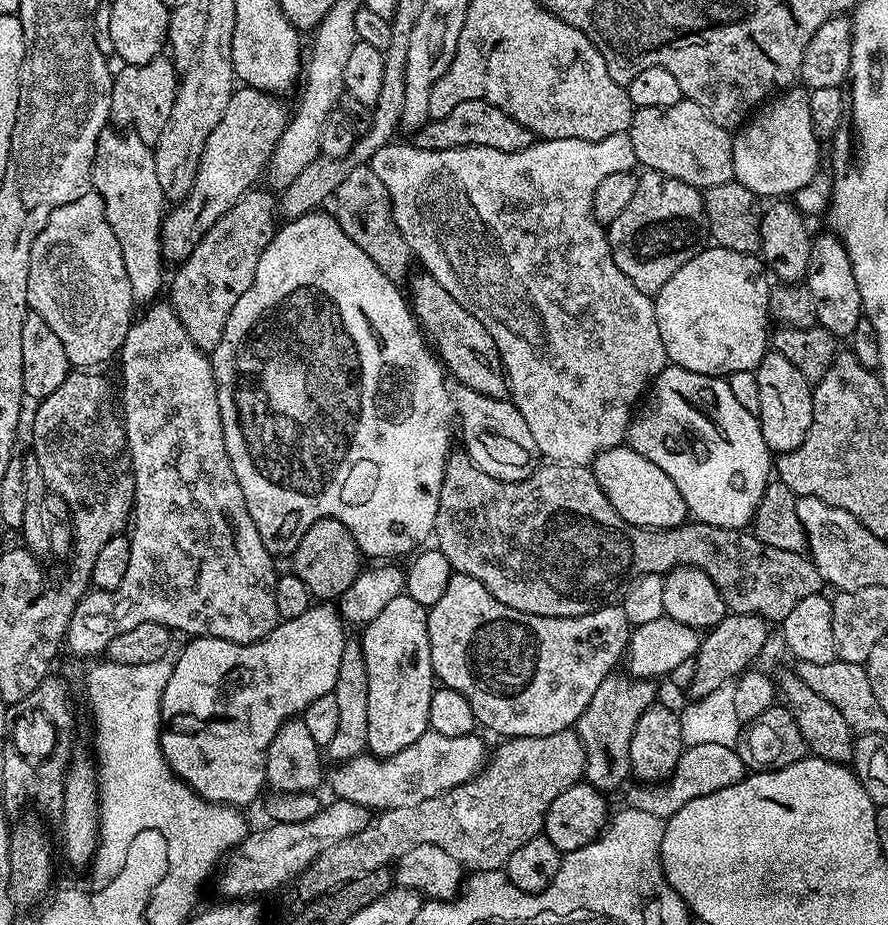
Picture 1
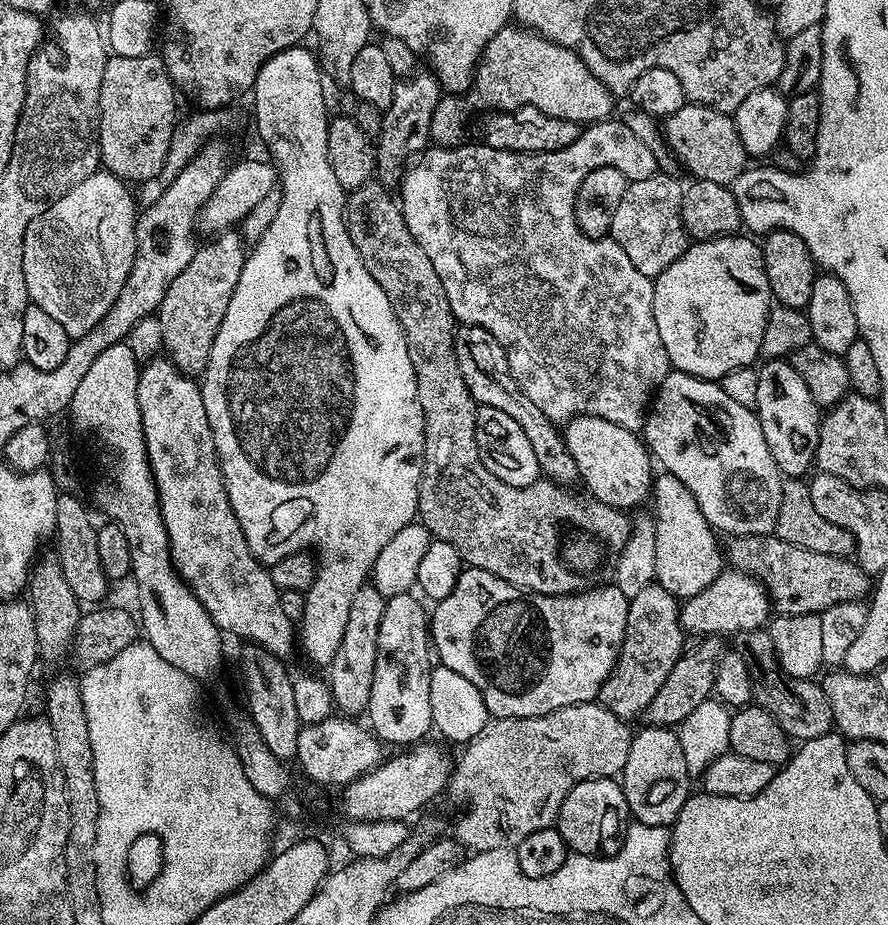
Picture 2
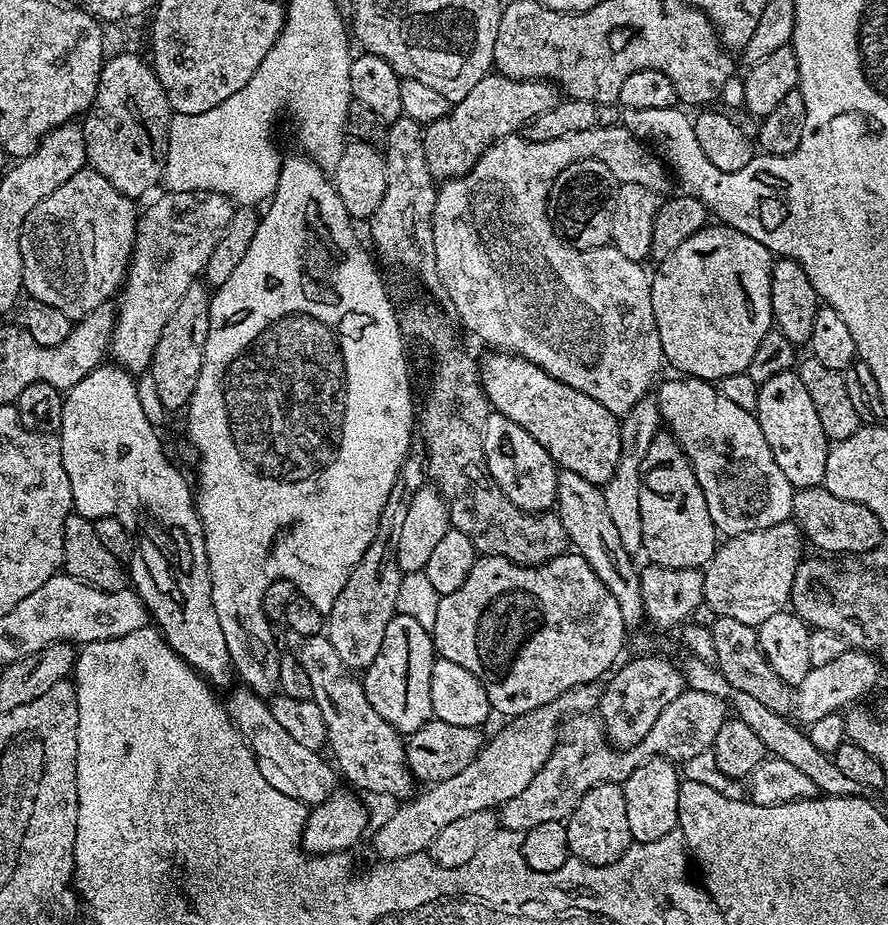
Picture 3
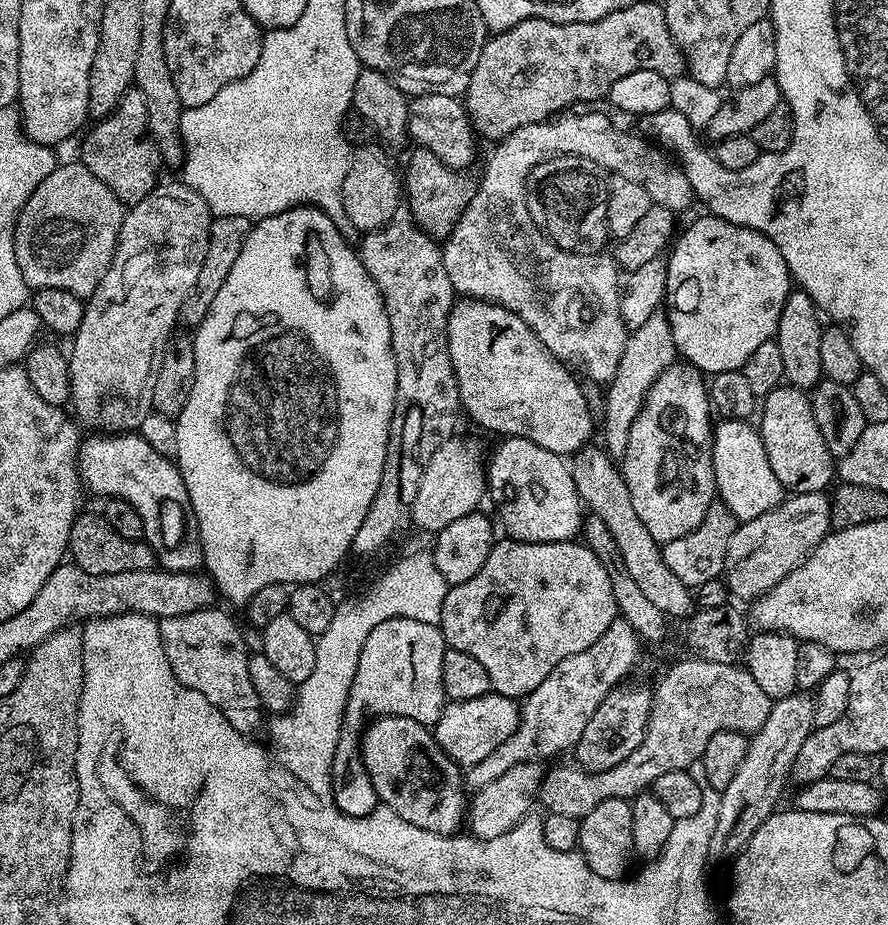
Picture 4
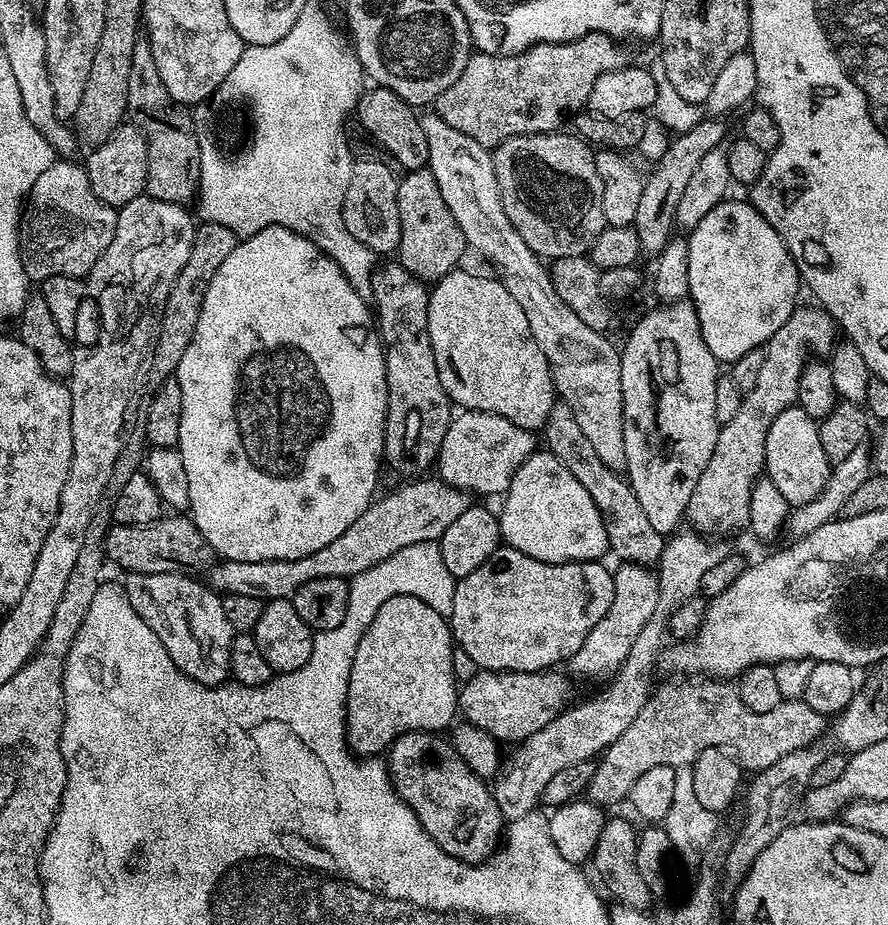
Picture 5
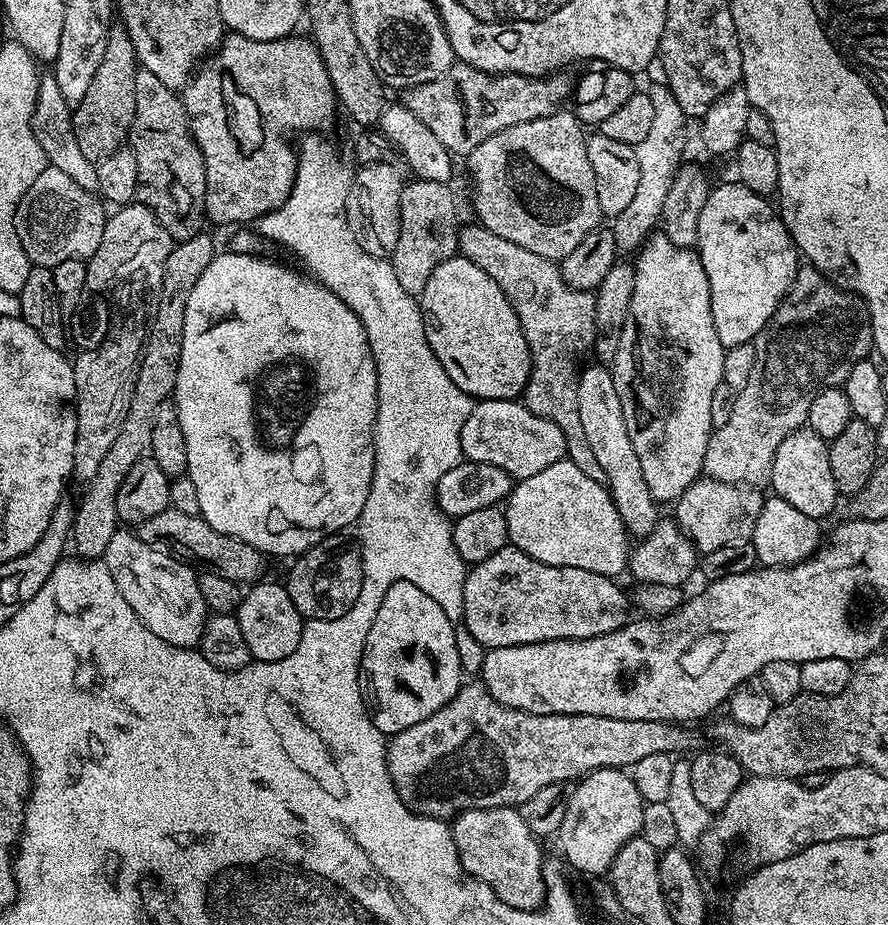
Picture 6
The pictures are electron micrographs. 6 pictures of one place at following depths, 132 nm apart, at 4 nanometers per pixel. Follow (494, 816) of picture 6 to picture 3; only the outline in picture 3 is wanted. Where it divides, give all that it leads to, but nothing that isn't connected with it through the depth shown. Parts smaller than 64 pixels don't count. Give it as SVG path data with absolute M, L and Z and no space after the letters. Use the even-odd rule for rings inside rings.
M327 635L297 636L294 643L296 645L290 648L291 655L296 656L298 662L302 662L302 670L306 670L306 675L310 677L311 700L318 706L318 710L322 710L322 722L326 722L326 734L328 735L327 747L332 748L333 757L331 756L331 759L339 775L343 779L345 776L353 784L351 785L353 789L365 788L366 791L377 792L380 796L393 796L396 802L407 801L414 792L412 789L414 777L408 765L405 737L397 732L394 726L390 726L390 722L386 722L386 718L382 718L382 714L378 714L374 706L370 706L364 693L363 683L357 677L355 680L352 677L355 675L342 663L338 654L334 654L334 646L330 646Z

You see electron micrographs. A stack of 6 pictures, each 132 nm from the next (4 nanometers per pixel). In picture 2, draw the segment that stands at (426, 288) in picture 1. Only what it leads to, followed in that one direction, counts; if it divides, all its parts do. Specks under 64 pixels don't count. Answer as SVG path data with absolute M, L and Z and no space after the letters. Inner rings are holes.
M460 324L456 329L456 357L458 370L462 370L462 378L466 382L466 390L476 400L477 405L502 410L509 418L514 418L518 426L522 426L522 434L530 442L534 450L534 458L538 458L541 477L555 481L556 484L572 486L579 481L578 465L566 446L561 429L518 386L514 374L510 370L510 362L506 358L506 350L490 330L477 324Z

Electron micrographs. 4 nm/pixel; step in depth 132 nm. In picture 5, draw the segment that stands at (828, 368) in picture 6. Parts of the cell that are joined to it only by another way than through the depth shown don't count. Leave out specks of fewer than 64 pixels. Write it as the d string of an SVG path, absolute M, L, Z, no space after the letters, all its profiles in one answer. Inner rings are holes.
M797 306L764 345L764 361L758 382L754 390L744 393L738 414L720 426L718 442L714 442L714 454L710 454L710 462L706 462L706 470L702 470L698 486L694 486L694 494L690 494L684 515L695 531L712 534L708 532L736 532L739 528L748 528L750 494L764 472L766 430L770 430L770 422L774 422L782 410L797 403L800 375L809 363L808 355L817 352L820 355L817 357L827 357L837 343L836 332L838 336L836 321L823 308Z

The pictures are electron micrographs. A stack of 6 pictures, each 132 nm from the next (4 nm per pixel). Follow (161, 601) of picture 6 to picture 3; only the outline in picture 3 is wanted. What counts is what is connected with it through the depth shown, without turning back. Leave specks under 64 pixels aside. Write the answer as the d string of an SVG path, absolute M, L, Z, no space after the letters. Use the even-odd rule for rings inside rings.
M243 686L237 688L232 701L227 701L226 708L230 713L232 725L238 729L240 737L256 757L256 765L262 778L266 778L266 782L270 782L274 790L282 790L282 794L301 800L306 806L324 803L333 792L337 791L337 769L327 759L324 761L320 752L298 743L274 719L274 714L270 714L270 703L265 697L255 696L251 690Z

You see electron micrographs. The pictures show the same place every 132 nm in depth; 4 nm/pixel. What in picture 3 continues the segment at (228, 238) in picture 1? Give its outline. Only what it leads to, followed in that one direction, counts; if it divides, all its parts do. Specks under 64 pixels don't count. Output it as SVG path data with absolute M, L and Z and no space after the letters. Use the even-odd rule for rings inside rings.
M197 282L182 294L174 314L166 318L162 338L154 350L150 374L154 378L154 387L158 389L158 398L169 413L187 409L192 401L194 386L198 386L198 374L202 374L202 362L206 354L206 338L210 334L210 302L212 297L203 283Z

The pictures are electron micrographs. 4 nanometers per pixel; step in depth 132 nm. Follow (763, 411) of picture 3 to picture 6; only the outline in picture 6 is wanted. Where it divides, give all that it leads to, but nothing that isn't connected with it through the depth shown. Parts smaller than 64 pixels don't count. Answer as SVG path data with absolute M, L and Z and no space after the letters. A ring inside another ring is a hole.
M810 427L799 428L784 439L778 446L778 454L774 454L772 474L770 477L771 491L781 496L794 510L802 510L810 518L823 521L836 508L838 493L834 486L834 474L830 471L828 444Z

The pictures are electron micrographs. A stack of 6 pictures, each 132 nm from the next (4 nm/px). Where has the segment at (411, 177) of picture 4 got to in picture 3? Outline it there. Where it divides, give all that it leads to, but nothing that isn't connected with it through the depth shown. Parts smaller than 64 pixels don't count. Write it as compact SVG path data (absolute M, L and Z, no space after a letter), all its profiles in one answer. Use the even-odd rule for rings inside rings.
M499 74L484 76L466 98L455 101L446 115L424 128L426 166L430 166L433 180L443 182L465 176L486 149L502 138L517 135L534 114L548 112L557 103L557 89L546 80L515 80Z

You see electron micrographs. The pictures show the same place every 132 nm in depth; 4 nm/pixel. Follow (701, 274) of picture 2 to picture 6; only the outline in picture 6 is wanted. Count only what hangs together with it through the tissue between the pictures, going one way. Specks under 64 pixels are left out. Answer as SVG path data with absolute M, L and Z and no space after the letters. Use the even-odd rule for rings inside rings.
M739 182L720 184L709 191L706 206L702 206L702 215L698 217L694 248L700 254L706 278L710 282L710 310L714 318L714 330L724 349L753 343L766 322L770 322L774 310L778 310L782 298L796 277L796 243L781 222L777 209L773 205L771 208L768 203L765 197L754 194L754 190Z

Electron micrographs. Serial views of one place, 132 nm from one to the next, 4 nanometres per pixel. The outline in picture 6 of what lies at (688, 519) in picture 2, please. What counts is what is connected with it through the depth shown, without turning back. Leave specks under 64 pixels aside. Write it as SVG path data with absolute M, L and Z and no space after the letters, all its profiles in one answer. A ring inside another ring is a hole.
M652 234L647 237L634 260L634 294L630 298L628 321L622 330L622 338L618 350L614 354L610 371L614 378L614 390L618 390L618 402L622 402L622 418L626 422L626 430L630 433L630 442L638 453L638 463L642 465L642 474L646 478L646 486L650 486L650 494L657 502L675 502L680 499L686 489L703 473L706 446L712 437L710 422L710 401L714 398L714 390L724 382L722 378L722 362L724 347L718 342L718 334L714 330L714 318L710 310L710 282L706 278L706 270L700 261L699 252L692 248L680 248L663 234Z

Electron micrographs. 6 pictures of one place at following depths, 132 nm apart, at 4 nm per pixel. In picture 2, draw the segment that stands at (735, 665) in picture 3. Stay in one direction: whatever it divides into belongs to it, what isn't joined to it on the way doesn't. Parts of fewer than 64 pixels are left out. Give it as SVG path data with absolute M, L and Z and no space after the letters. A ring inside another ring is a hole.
M766 630L737 632L734 640L736 640L735 651L742 654L746 666L754 674L752 677L752 694L755 703L759 707L765 708L776 719L778 726L782 726L782 730L789 738L796 742L811 742L814 738L822 738L822 734L833 731L834 721L830 710L830 702L821 699L819 701L820 708L807 708L792 693L791 686L793 687L793 685L785 679L780 671L780 664L776 660L774 642Z

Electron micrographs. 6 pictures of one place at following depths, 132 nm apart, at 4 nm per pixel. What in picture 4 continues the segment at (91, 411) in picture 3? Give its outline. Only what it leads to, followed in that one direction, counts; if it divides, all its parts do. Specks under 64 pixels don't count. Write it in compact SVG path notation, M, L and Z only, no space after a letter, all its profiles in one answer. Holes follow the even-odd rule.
M135 431L117 432L115 434L88 434L80 445L80 479L83 487L88 488L99 498L115 498L130 502L138 516L142 518L145 543L149 544L156 555L157 563L165 571L195 571L203 563L203 552L200 544L200 531L196 515L186 494L186 482L182 482L179 468L169 457L158 454Z

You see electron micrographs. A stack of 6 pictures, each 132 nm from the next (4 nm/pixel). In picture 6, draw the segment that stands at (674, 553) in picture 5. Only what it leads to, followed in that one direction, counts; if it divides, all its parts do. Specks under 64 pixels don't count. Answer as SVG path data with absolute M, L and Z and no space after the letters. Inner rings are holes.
M697 478L675 501L674 519L692 540L697 553L718 550L718 546L734 546L734 542L746 542L754 534L754 522L762 510L765 497L759 496L752 486L727 484L711 478Z

